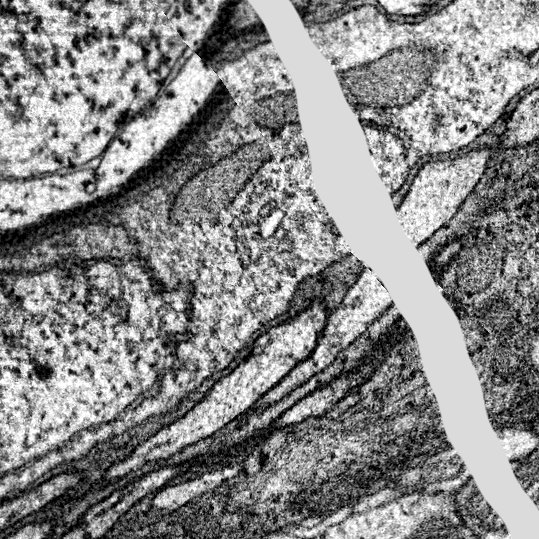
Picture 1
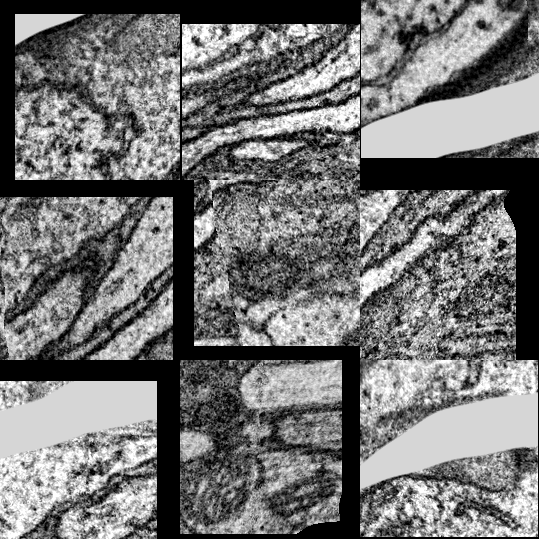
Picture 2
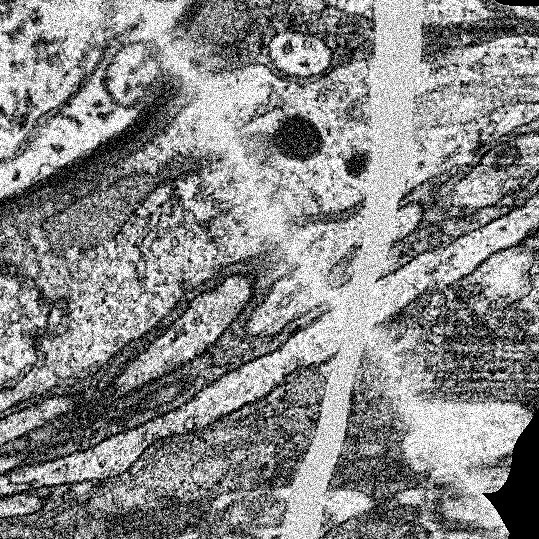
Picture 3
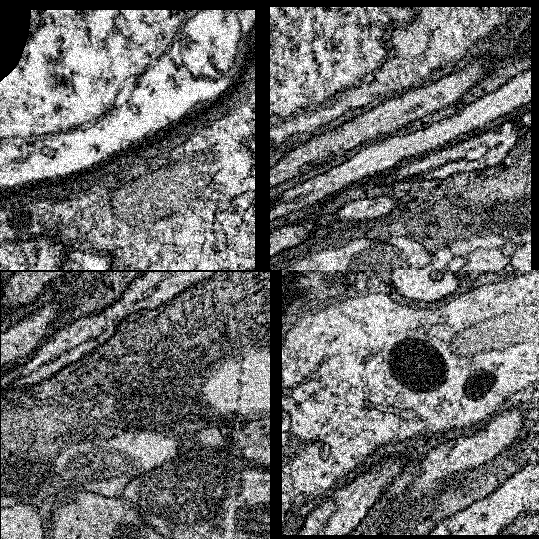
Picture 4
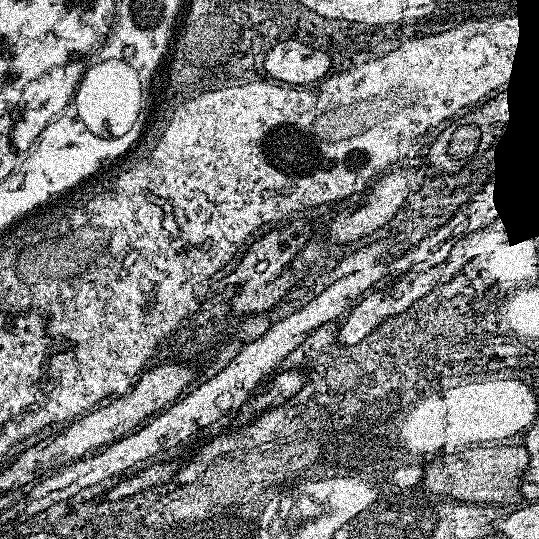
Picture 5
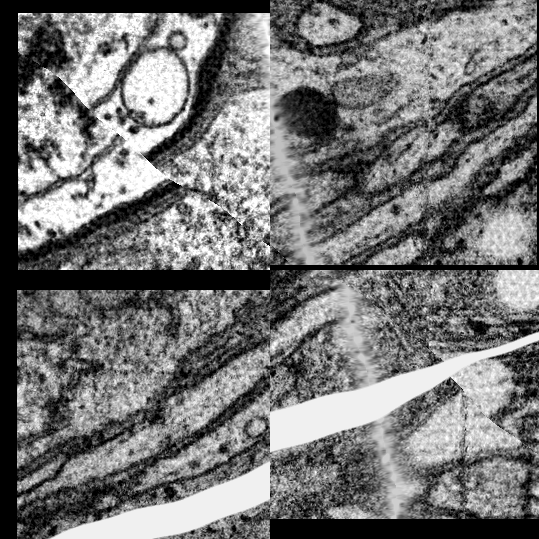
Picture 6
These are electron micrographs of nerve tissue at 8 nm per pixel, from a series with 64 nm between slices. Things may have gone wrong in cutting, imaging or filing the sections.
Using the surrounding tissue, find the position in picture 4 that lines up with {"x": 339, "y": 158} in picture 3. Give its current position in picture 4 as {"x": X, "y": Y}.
{"x": 457, "y": 385}

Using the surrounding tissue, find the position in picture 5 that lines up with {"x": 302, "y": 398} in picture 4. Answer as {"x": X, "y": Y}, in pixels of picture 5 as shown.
{"x": 179, "y": 193}

